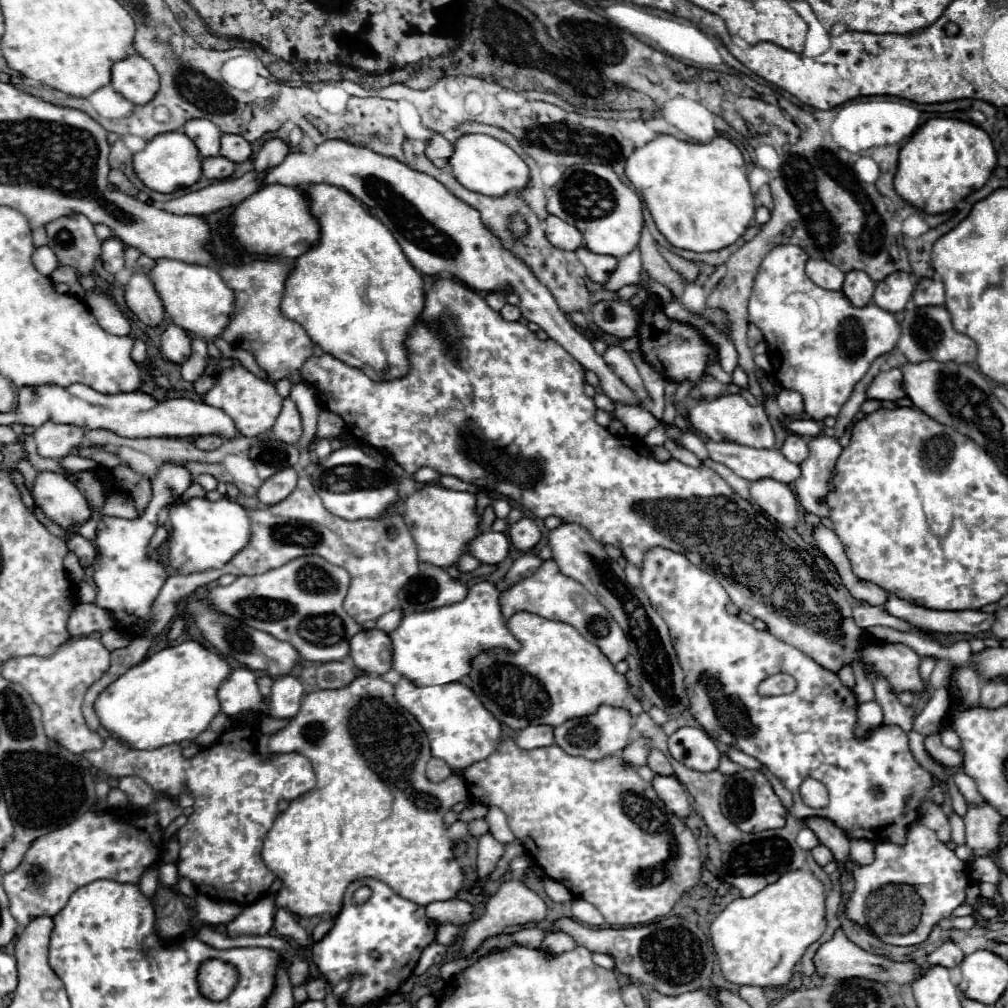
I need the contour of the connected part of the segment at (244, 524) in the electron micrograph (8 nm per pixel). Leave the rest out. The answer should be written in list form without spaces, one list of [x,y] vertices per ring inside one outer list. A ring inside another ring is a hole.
[[[173,497],[173,501],[169,503],[169,521],[169,565],[177,575],[221,569],[239,549],[243,549],[243,545],[247,545],[251,533],[245,509],[225,497],[221,501],[209,501],[199,497],[181,501],[179,497]]]

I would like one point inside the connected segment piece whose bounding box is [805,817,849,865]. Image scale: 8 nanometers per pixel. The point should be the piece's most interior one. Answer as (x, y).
(829, 834)

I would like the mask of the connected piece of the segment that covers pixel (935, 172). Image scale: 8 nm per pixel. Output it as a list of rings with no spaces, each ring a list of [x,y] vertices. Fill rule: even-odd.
[[[935,117],[923,123],[901,147],[899,167],[895,173],[895,191],[901,199],[929,215],[945,213],[971,191],[977,191],[987,183],[995,161],[997,157],[991,137],[981,127],[959,119]]]

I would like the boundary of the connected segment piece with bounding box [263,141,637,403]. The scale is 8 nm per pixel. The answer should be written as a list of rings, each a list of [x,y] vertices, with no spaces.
[[[325,141],[313,155],[291,151],[281,165],[267,171],[263,185],[267,183],[281,183],[291,187],[307,187],[311,183],[337,185],[363,201],[373,211],[373,215],[391,229],[407,259],[423,275],[449,275],[451,279],[459,279],[479,293],[509,291],[513,287],[513,293],[519,297],[523,319],[537,323],[549,335],[549,339],[557,341],[585,369],[597,373],[601,389],[607,393],[607,397],[621,403],[637,403],[631,389],[627,389],[627,385],[623,385],[623,381],[619,381],[619,377],[615,377],[615,373],[607,367],[603,357],[595,353],[589,337],[577,331],[565,313],[561,313],[555,297],[551,297],[551,291],[515,253],[503,247],[495,233],[483,225],[475,207],[455,197],[435,177],[415,171],[409,165],[375,153],[367,147],[357,147],[347,141]]]

